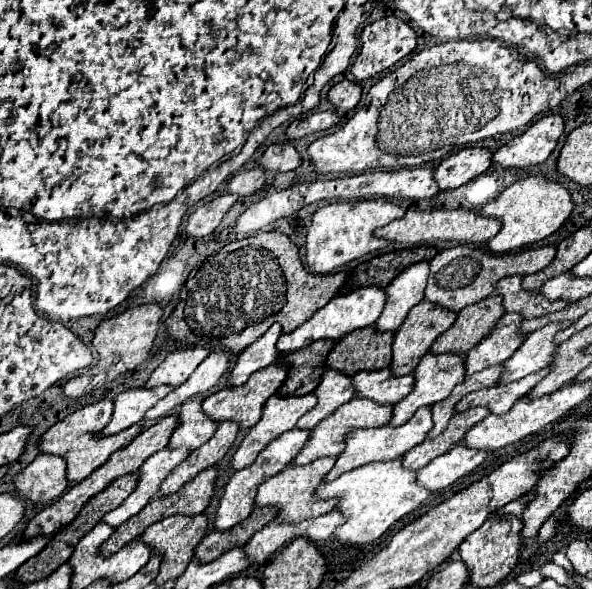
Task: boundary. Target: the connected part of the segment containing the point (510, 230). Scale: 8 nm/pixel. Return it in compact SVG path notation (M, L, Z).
M530 175L526 179L518 179L508 189L504 189L494 201L486 203L480 209L480 215L496 217L502 221L500 233L490 241L486 241L486 245L492 253L508 253L508 251L524 249L558 231L568 219L568 215L572 213L572 209L574 209L574 203L572 203L570 191L558 181L548 181L542 175L538 177Z

